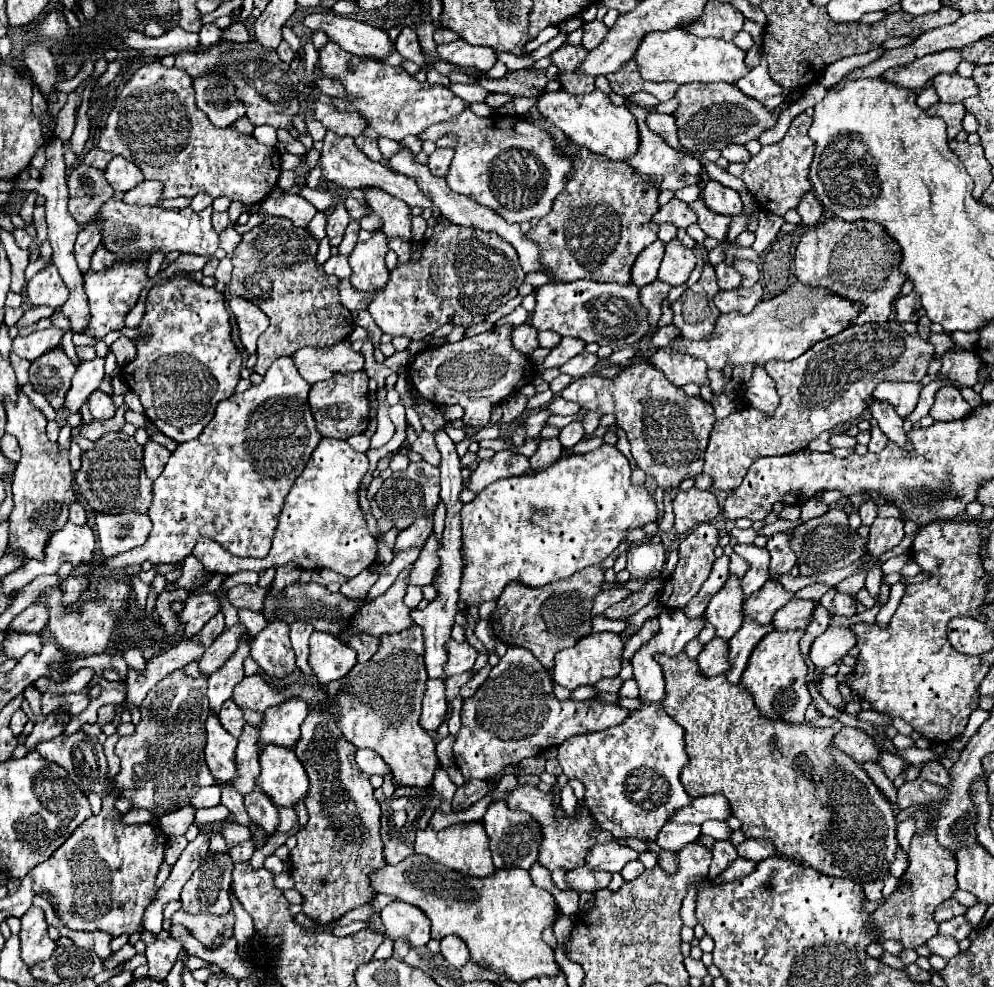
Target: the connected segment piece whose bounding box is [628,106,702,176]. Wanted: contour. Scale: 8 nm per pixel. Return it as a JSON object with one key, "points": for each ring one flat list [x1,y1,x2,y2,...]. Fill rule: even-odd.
{"points":[[630,106,630,112,636,116,638,128,640,128,640,150,628,160,628,164,638,172,646,176,666,176,672,172,682,174,694,174,698,176,702,170,700,160,694,156,688,156,680,150,670,148,662,136,654,134,646,124,646,108]]}

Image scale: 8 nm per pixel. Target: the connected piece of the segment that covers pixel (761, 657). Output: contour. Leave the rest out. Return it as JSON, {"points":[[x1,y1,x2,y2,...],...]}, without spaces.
{"points":[[774,630,768,636,764,636,756,644,756,648,748,660,748,666,744,670,744,676,740,680,740,686,744,686,754,696,754,702,756,702,756,708,760,710,760,714,770,720,802,724,804,712,812,702,810,692,806,688,808,666,798,650,798,640,802,634,804,634,802,630,790,630,790,632]]}

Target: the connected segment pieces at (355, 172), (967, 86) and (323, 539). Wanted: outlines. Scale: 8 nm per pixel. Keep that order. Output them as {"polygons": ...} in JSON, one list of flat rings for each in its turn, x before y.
{"polygons":[[[332,132,326,134,324,146,322,146,322,152,320,152,320,168,322,168,322,180,332,182,332,184,336,184,340,188,348,188,348,190,352,190,352,188,380,188,380,190,404,200,408,206,432,208,432,200,420,192,420,188,418,188,414,178,402,176,398,172,392,172,390,168,382,166,380,162,370,160,368,156,364,156,356,148,354,138,350,138,350,136,338,138]],[[956,72,952,74,940,74,932,80,932,88,940,96,942,102,964,102,970,96,978,94,978,88,974,80,962,78]],[[320,440,316,452,312,452,304,472,294,482,286,496,280,524,274,534,272,548,266,558,240,558,222,548,216,540,202,536,194,546,194,556,204,564,208,572,234,574,242,570,262,572,274,566,294,562,306,570,330,568,348,578,360,574,376,558,376,538,368,532,360,504,356,500,356,488,368,472,368,456,352,450,346,440]]]}

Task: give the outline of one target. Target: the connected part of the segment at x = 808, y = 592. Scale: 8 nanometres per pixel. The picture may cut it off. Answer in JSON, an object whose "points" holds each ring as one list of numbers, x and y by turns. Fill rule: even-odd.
{"points":[[810,584,798,592,794,592,794,598,802,598,802,600,820,600,824,596,824,592,828,590,830,586,826,584]]}

